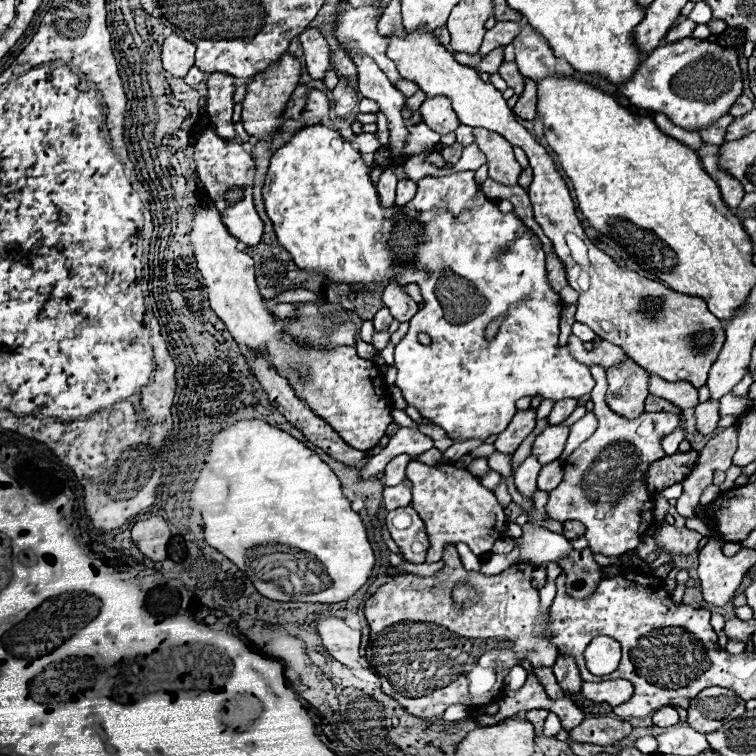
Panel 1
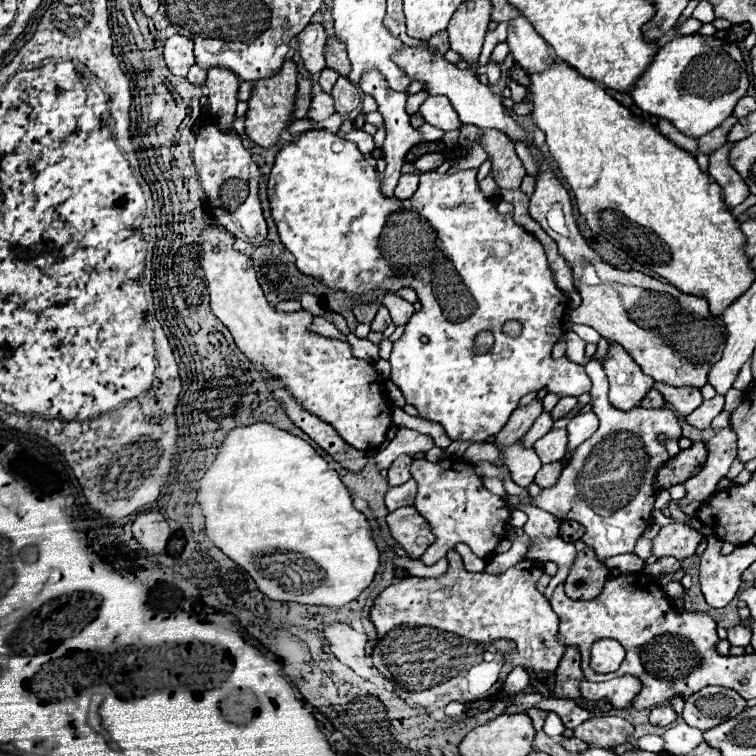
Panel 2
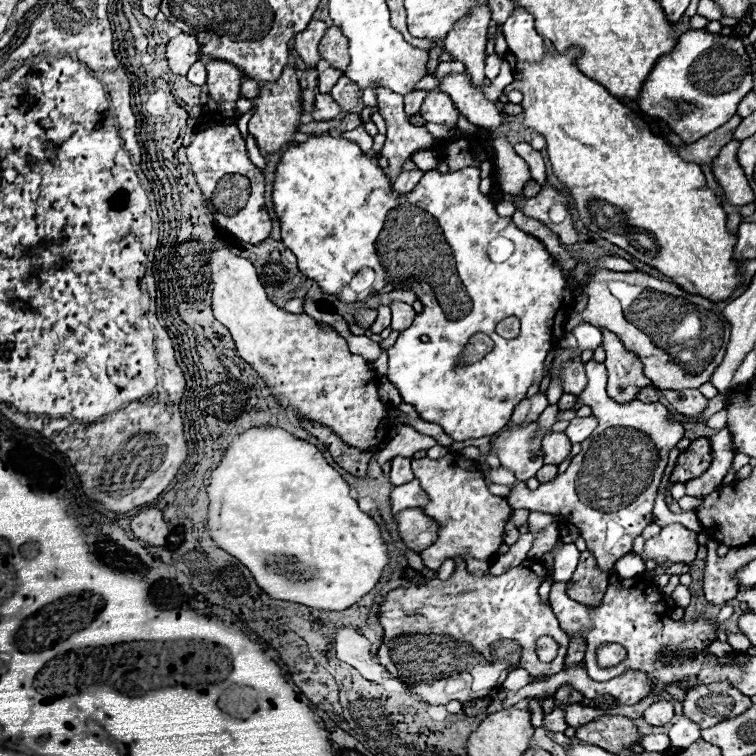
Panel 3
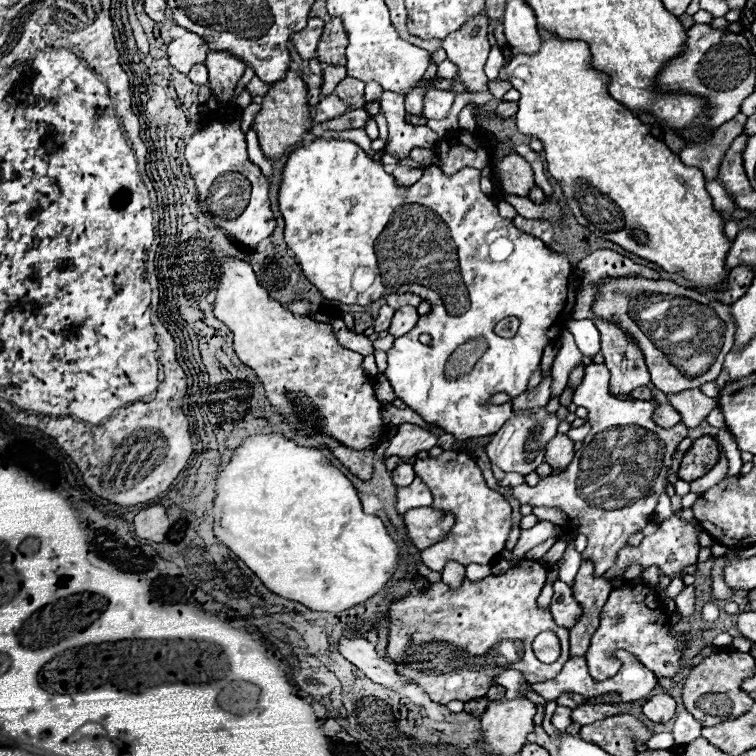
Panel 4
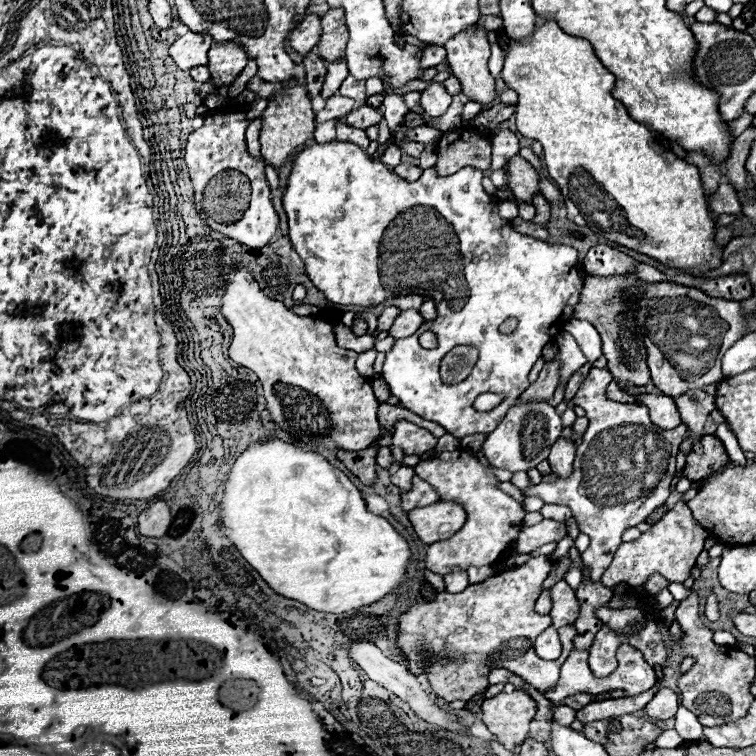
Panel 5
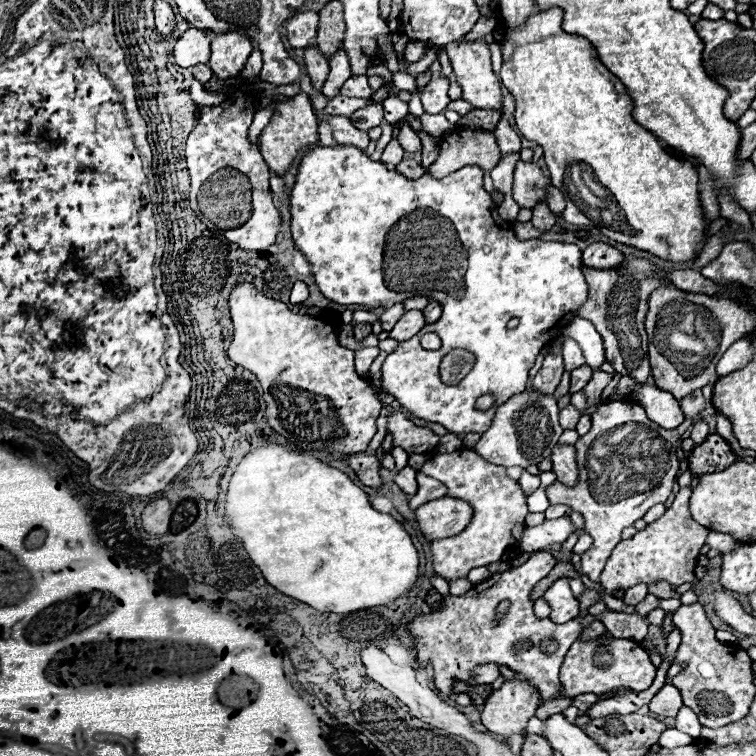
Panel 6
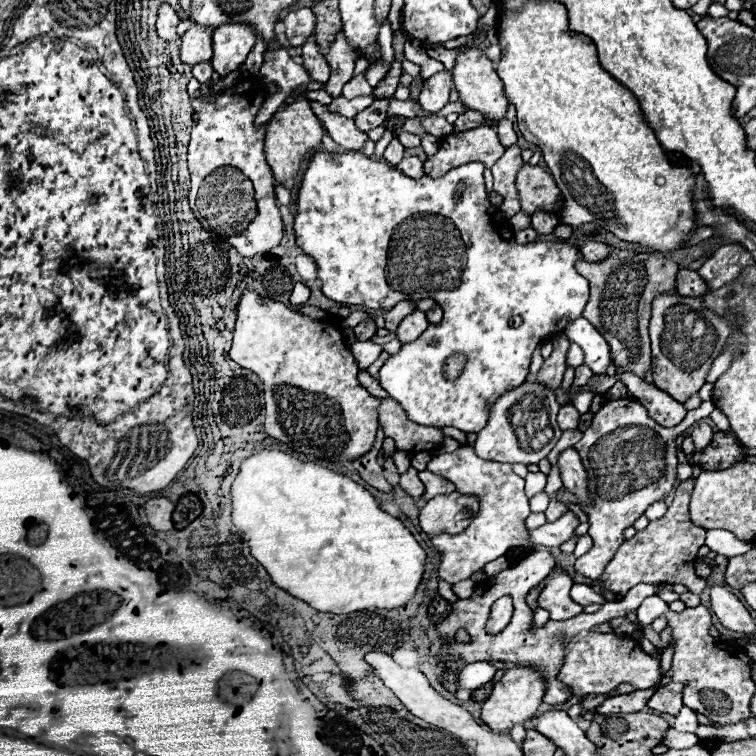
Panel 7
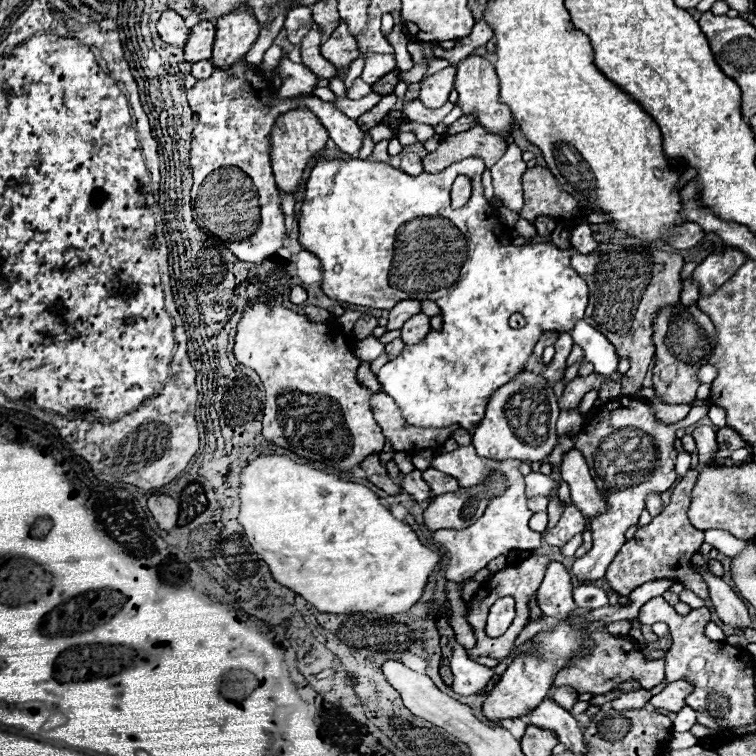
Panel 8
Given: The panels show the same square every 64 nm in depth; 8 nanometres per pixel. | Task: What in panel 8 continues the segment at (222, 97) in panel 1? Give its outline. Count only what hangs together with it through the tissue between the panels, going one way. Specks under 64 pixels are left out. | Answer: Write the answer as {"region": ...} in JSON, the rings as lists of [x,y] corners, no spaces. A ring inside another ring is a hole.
{"region":[[[234,10],[216,22],[212,62],[220,70],[228,70],[242,60],[260,32],[258,20],[248,10]]]}

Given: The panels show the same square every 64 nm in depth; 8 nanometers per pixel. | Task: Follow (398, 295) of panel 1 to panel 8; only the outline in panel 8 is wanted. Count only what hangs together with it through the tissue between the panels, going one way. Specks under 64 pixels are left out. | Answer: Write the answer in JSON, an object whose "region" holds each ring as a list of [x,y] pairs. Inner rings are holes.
{"region":[[[416,314],[412,318],[408,318],[404,322],[404,326],[400,328],[400,338],[404,340],[404,344],[418,344],[428,332],[430,332],[430,318],[426,314]]]}

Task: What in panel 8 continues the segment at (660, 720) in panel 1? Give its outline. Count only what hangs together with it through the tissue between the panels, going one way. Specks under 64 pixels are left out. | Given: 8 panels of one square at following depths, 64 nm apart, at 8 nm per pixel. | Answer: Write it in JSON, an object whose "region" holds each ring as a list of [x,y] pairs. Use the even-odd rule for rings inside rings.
{"region":[[[684,680],[670,682],[662,692],[658,692],[656,696],[650,698],[650,706],[660,708],[660,710],[668,710],[668,712],[678,712],[682,706],[686,706],[684,698],[686,698],[686,692],[690,688],[692,686]]]}

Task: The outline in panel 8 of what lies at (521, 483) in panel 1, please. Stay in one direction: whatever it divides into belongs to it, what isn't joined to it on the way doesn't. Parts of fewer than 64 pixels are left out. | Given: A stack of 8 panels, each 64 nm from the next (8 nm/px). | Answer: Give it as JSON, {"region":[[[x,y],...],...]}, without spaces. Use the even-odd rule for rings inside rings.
{"region":[[[524,370],[514,382],[508,382],[492,394],[486,416],[474,432],[474,448],[478,456],[492,460],[542,462],[556,446],[556,416],[560,408],[548,382],[534,372]]]}

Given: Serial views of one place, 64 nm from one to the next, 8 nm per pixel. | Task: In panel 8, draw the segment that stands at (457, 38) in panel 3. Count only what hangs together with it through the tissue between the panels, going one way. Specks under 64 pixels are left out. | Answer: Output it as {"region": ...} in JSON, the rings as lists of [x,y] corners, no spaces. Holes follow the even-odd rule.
{"region":[[[470,54],[464,60],[460,60],[456,66],[454,86],[460,94],[458,106],[464,110],[464,114],[474,114],[478,118],[478,124],[496,136],[504,136],[508,130],[512,130],[512,112],[506,104],[500,102],[500,82],[490,60],[476,54]]]}

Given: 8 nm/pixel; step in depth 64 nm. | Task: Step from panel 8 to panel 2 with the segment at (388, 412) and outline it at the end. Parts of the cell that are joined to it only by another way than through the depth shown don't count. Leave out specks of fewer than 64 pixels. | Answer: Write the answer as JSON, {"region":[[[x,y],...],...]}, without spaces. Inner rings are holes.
{"region":[[[400,428],[396,436],[390,440],[390,444],[374,456],[374,460],[378,470],[386,470],[390,462],[394,462],[394,458],[398,458],[400,454],[414,456],[418,452],[428,452],[430,448],[434,448],[434,440],[430,436],[410,428]]]}

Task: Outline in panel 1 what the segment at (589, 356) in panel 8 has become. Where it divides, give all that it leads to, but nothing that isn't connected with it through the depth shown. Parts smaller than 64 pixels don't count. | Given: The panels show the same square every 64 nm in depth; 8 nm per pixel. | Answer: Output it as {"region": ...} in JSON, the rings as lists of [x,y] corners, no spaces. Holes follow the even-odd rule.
{"region":[[[574,322],[572,324],[572,334],[578,336],[582,342],[590,342],[590,340],[596,338],[596,334],[586,324],[580,324],[580,322]]]}

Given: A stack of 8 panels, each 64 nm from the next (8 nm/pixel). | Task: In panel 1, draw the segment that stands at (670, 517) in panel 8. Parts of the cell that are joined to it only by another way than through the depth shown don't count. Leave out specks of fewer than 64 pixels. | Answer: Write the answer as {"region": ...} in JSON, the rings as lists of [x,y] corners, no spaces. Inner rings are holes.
{"region":[[[662,526],[662,532],[656,536],[658,552],[678,552],[678,554],[690,554],[698,548],[698,542],[702,540],[702,534],[688,528],[676,528],[676,526]]]}

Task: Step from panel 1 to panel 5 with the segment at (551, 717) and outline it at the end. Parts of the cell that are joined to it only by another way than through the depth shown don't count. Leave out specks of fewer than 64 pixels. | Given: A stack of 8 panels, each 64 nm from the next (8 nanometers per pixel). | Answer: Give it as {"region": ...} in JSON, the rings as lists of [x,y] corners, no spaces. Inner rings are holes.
{"region":[[[558,706],[558,708],[554,710],[552,720],[558,722],[558,724],[566,724],[566,726],[570,726],[570,724],[574,722],[574,714],[576,714],[576,710],[570,710],[570,708],[566,708],[566,706]]]}

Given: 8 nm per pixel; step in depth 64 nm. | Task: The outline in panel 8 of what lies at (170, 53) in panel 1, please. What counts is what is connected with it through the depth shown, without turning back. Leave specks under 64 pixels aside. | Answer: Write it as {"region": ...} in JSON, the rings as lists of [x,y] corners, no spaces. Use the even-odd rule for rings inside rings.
{"region":[[[200,22],[190,30],[190,36],[184,46],[184,56],[188,62],[200,62],[202,58],[212,58],[212,44],[214,44],[214,24]]]}

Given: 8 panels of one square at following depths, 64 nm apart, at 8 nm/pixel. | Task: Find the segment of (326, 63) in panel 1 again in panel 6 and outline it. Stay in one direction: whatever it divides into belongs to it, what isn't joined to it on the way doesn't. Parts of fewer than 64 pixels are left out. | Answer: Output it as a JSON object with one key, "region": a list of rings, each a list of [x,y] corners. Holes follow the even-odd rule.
{"region":[[[298,12],[286,22],[286,30],[292,48],[308,48],[314,44],[314,38],[318,34],[318,14]]]}

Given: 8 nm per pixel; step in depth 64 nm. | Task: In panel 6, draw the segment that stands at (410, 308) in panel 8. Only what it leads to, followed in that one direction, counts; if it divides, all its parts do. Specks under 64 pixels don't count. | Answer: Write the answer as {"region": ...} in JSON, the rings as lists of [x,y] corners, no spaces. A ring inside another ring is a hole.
{"region":[[[394,304],[392,308],[384,310],[384,314],[380,316],[380,322],[382,322],[382,330],[390,332],[402,314],[404,314],[404,306],[402,306],[402,304]]]}

